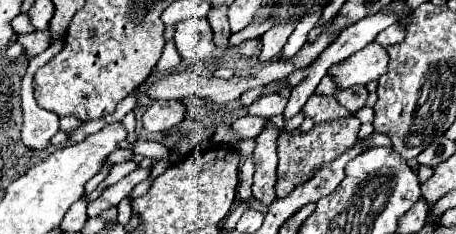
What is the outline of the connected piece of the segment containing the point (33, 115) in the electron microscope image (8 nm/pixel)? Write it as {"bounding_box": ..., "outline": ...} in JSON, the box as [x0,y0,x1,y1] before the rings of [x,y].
{"bounding_box":[21,39,63,151],"outline":[[[61,39],[53,41],[53,45],[45,53],[41,53],[39,57],[29,61],[27,71],[23,77],[21,99],[23,99],[25,123],[23,123],[23,129],[21,129],[21,141],[25,143],[27,149],[33,149],[33,151],[47,149],[51,137],[59,131],[59,117],[37,105],[32,82],[39,67],[43,67],[61,49],[63,49],[63,41]]]}

